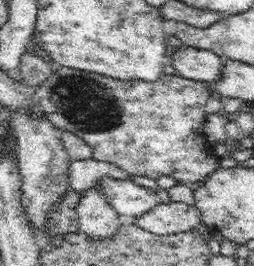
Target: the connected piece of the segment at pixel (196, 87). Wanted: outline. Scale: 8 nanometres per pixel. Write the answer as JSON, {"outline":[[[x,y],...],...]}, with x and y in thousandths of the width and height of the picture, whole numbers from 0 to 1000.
{"outline":[[[256,248],[213,259],[209,274],[146,331],[134,331],[157,414],[220,485],[272,492],[327,523],[386,605],[449,613],[465,632],[524,662],[571,662],[618,677],[634,662],[673,662],[697,680],[799,684],[843,643],[870,635],[862,594],[819,545],[803,500],[811,387],[839,346],[803,308],[646,278],[606,305],[484,305],[370,271],[339,271]]]}

